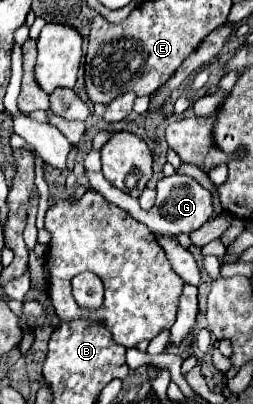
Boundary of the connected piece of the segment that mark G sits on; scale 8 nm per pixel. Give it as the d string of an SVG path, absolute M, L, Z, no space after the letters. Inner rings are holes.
M85 171L87 179L89 179L89 185L93 191L97 191L99 195L103 195L109 203L113 205L119 205L121 209L125 209L127 213L145 223L153 233L161 233L161 235L179 235L179 233L191 233L195 229L199 229L203 223L207 223L211 217L213 217L213 197L211 193L201 187L193 177L189 175L181 175L181 173L175 173L171 177L163 177L159 183L157 183L157 201L155 201L155 207L145 211L138 206L138 199L133 197L127 197L127 193L119 193L119 189L115 189L105 177L103 173L95 173L95 171Z

